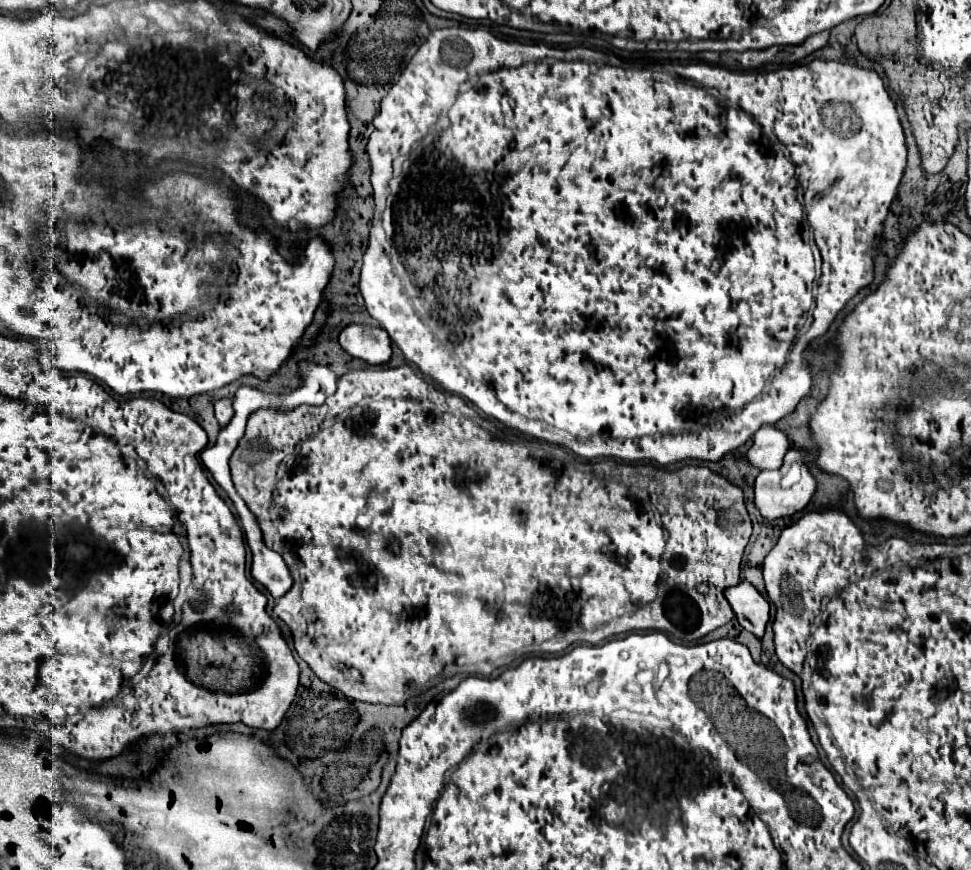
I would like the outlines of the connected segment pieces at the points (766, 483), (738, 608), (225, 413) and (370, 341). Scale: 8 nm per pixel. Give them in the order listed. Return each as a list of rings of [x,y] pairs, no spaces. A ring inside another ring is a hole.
[[[790,450],[784,458],[784,464],[782,468],[778,470],[762,470],[758,476],[756,476],[756,484],[754,484],[754,504],[756,508],[760,510],[762,518],[766,520],[776,520],[776,518],[784,518],[784,516],[792,516],[796,512],[802,512],[812,494],[814,494],[814,488],[816,488],[816,482],[814,482],[814,476],[810,474],[808,466],[804,464],[802,460],[802,454],[796,452],[796,450]],[[796,470],[798,472],[798,480],[796,482],[788,482],[786,476]]]
[[[748,582],[730,586],[730,588],[726,588],[724,594],[738,618],[738,624],[744,630],[752,632],[756,638],[762,638],[766,632],[768,612],[770,612],[766,598]]]
[[[224,398],[224,400],[218,400],[214,404],[214,410],[216,410],[216,420],[218,424],[224,428],[226,424],[230,424],[234,412],[232,412],[232,400],[230,398]]]
[[[350,324],[340,332],[340,344],[348,354],[370,366],[384,366],[392,356],[388,332],[376,326]]]

